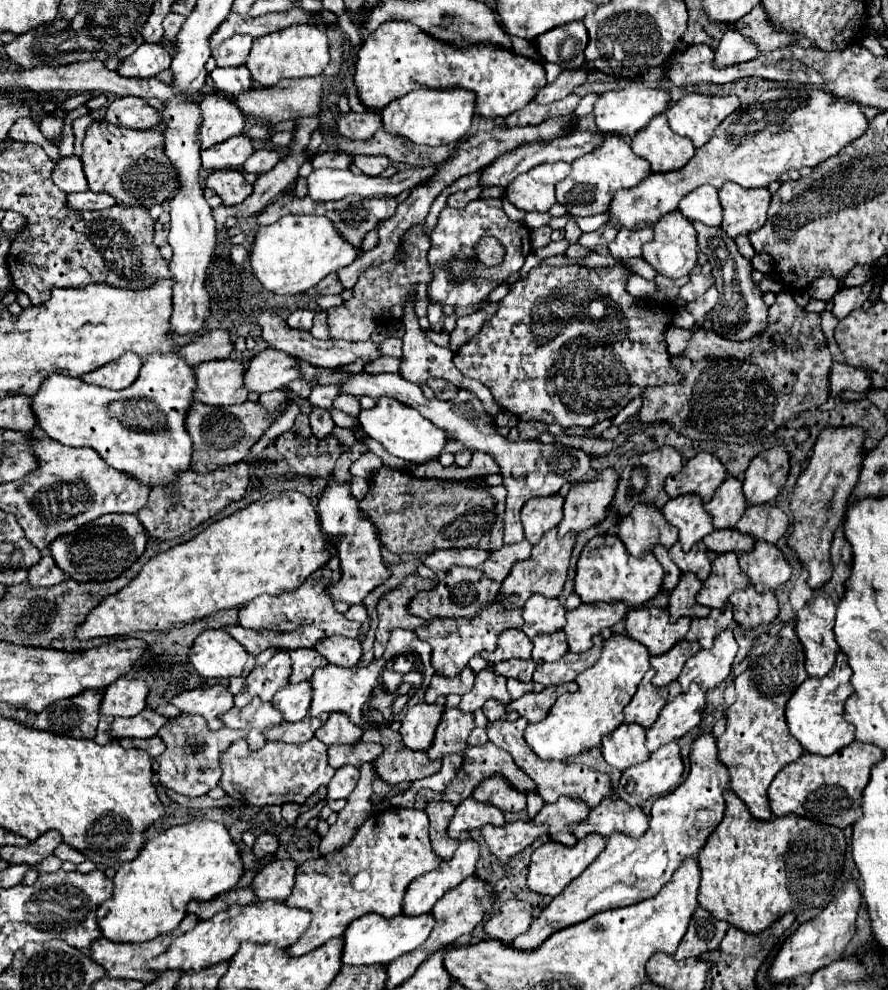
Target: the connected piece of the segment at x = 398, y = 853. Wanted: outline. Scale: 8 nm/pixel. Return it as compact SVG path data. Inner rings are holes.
M388 807L372 813L348 845L298 867L296 883L286 905L308 909L314 917L308 931L288 949L290 955L310 953L322 943L342 937L348 925L366 913L378 913L382 917L402 913L408 885L416 877L436 869L440 861L428 837L428 817L424 811Z

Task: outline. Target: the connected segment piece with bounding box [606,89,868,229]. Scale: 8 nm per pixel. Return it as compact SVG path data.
M772 89L762 93L754 103L750 103L746 109L734 111L724 123L714 131L714 137L696 151L696 155L686 163L686 167L678 171L668 171L668 173L652 173L642 183L638 183L632 189L622 189L614 195L610 201L608 209L608 223L610 227L626 227L626 229L638 229L638 227L652 227L656 225L664 215L674 211L680 203L682 197L686 197L690 191L694 191L700 185L712 185L712 187L722 187L726 181L734 181L740 187L766 187L770 181L782 179L792 169L802 169L802 167L816 167L828 157L836 155L842 147L846 147L850 141L858 139L868 127L868 119L860 111L858 103L836 99L826 91L820 89Z

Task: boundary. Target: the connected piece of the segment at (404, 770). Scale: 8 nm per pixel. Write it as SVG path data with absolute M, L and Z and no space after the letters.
M374 727L366 729L362 735L364 741L376 741L384 749L374 761L374 769L378 775L390 783L402 781L416 781L434 775L440 769L440 761L428 759L426 751L410 751L402 741L400 735L388 727Z

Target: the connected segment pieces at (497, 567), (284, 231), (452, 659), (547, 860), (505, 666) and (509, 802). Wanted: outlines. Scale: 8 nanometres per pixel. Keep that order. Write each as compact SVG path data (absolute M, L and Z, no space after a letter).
M526 539L520 541L520 543L504 545L504 547L500 547L498 551L492 551L492 553L490 553L490 557L488 557L486 563L482 565L482 569L484 569L484 573L486 573L490 579L502 583L502 581L506 579L506 575L510 573L512 563L530 557L530 549L532 549L532 545L526 543Z
M284 215L280 221L258 229L252 245L250 265L252 273L266 291L276 295L294 295L308 291L326 275L348 267L358 253L360 249L352 243L346 243L328 217Z
M498 595L498 599L490 603L490 607L484 607L472 619L432 619L430 623L426 623L426 627L418 627L416 635L432 645L432 665L436 673L454 677L476 653L494 651L498 635L512 627L522 627L522 609L510 611L510 607L502 607L502 595Z
M586 835L582 839L578 839L578 843L574 847L562 847L562 843L558 841L546 841L542 843L534 853L532 853L532 861L530 861L530 873L528 873L528 887L536 893L542 895L550 895L556 897L558 893L562 893L562 889L576 879L606 847L606 839L602 839L602 835Z
M510 659L506 663L496 663L494 671L502 677L514 677L514 679L528 683L528 681L532 681L534 667L536 667L534 659Z
M500 775L484 779L474 789L472 797L476 801L490 801L502 811L522 811L526 807L526 795L514 791L514 787L510 787L510 783L506 783L506 779L502 779Z

